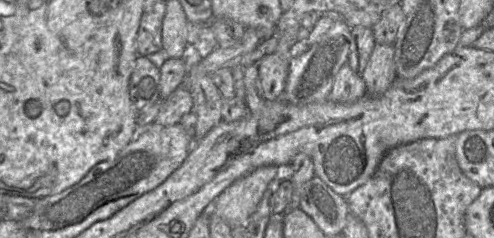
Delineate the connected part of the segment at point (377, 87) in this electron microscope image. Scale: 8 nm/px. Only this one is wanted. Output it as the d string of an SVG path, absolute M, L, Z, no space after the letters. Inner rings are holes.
M394 44L374 46L368 64L362 74L366 94L379 96L385 93L396 78Z

